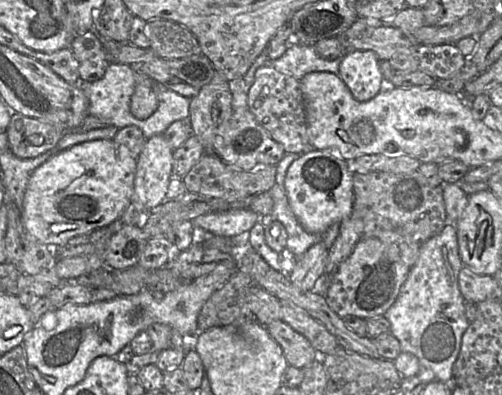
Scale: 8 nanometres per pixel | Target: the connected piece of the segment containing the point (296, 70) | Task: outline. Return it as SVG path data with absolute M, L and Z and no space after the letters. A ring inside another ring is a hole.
M292 41L285 53L275 60L268 59L267 52L264 50L243 76L244 88L247 93L254 81L256 70L262 65L270 66L299 81L310 72L324 71L339 74L341 60L342 57L338 57L333 61L328 61L317 54L314 46L302 45Z

